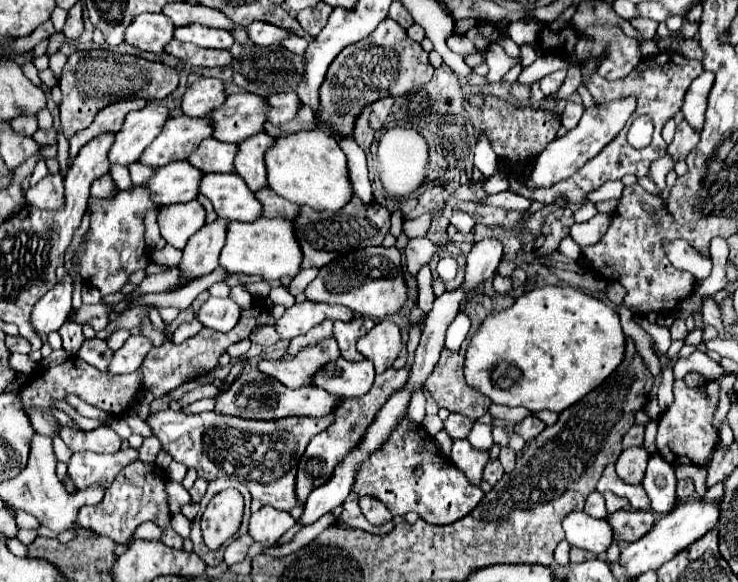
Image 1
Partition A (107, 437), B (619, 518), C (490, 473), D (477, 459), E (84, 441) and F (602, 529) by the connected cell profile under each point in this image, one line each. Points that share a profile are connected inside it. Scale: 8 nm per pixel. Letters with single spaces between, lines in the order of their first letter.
A E
B
C
D
F

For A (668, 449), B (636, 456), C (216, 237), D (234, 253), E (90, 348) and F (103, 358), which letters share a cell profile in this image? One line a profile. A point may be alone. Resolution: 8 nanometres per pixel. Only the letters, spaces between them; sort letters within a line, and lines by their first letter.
A
B
C
D
E F

